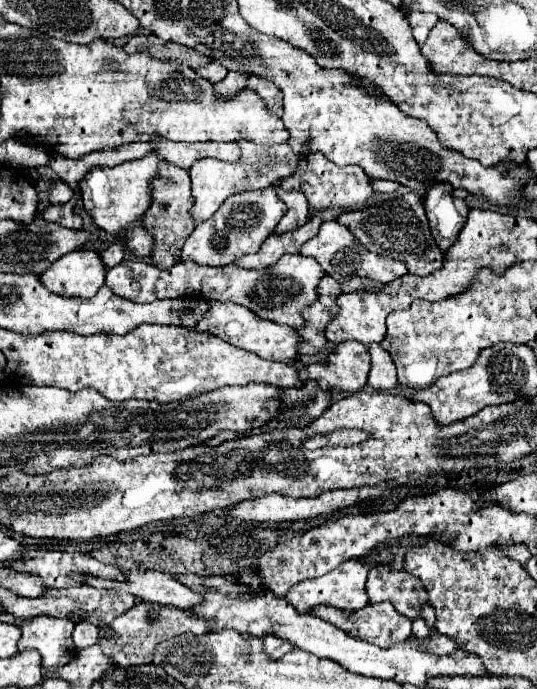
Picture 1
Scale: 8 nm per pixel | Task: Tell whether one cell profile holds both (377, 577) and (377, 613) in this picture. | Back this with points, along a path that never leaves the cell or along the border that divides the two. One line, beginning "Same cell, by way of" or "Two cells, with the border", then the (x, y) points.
Two cells, with the border (369, 603), (392, 603), (394, 605), (394, 608), (396, 608), (396, 610), (401, 615), (404, 615), (406, 616), (406, 618), (411, 619)

